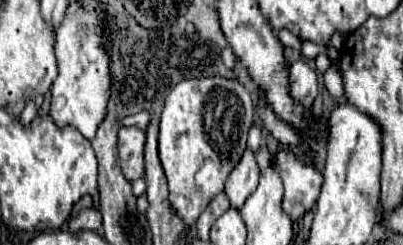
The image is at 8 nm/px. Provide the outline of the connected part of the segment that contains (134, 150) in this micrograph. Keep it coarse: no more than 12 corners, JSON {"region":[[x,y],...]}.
{"region":[[119,129],[119,159],[127,181],[145,175],[145,131]]}

